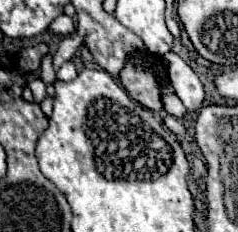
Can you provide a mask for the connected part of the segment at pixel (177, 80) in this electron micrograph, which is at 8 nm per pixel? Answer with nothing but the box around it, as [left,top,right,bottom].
[163,53,203,111]

